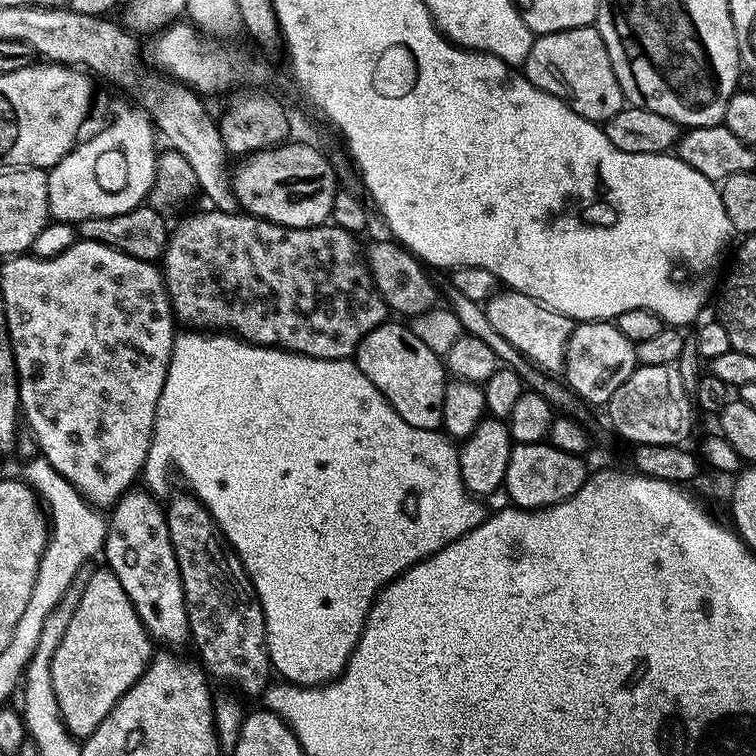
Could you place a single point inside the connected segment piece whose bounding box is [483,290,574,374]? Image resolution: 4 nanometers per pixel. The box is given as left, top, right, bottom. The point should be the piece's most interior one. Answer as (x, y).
(540, 334)

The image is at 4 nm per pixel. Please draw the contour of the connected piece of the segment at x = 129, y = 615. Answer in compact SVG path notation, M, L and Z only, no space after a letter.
M93 571L90 582L86 582L86 590L82 590L82 602L78 602L78 610L74 610L74 619L54 652L52 663L54 698L58 698L58 710L68 733L73 738L88 737L114 710L116 703L138 683L153 655L153 641L138 618L126 590L122 590L122 582L118 582L113 572Z

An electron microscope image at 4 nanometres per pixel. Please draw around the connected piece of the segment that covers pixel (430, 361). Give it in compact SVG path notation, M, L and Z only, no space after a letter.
M391 322L379 324L374 330L370 330L370 334L366 334L366 338L362 338L362 342L354 353L354 363L360 367L362 374L366 374L366 378L370 378L373 386L384 395L386 402L394 406L397 414L406 422L410 422L410 426L418 426L422 430L441 427L443 394L446 385L444 361L438 353L430 350L430 346L426 346L426 342L422 342L422 338L413 334L411 327L404 325L403 328L402 325L391 324Z

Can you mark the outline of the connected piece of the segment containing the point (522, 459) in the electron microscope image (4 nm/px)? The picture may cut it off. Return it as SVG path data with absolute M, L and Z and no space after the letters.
M541 442L539 444L516 444L510 454L510 462L506 466L506 478L502 488L513 505L518 508L535 510L538 508L549 508L560 504L563 500L569 500L579 490L590 475L590 468L584 465L585 461L574 454L566 454L566 450L558 450L553 444Z

